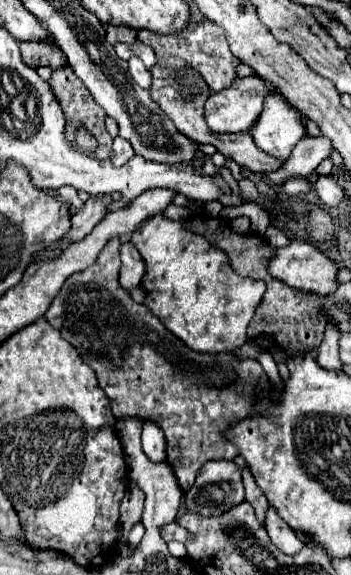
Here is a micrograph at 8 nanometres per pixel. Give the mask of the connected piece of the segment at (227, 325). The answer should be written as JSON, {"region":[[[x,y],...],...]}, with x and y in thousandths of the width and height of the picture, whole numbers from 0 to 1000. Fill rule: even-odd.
{"region":[[[459,370],[442,374],[407,398],[379,405],[373,419],[390,426],[413,454],[413,478],[402,485],[402,503],[413,506],[407,527],[499,586],[561,614],[664,614],[698,600],[704,565],[755,510],[749,489],[675,482],[675,475],[641,461],[641,443],[624,433],[584,426],[584,416],[556,405],[527,405],[510,388],[470,381]]]}

